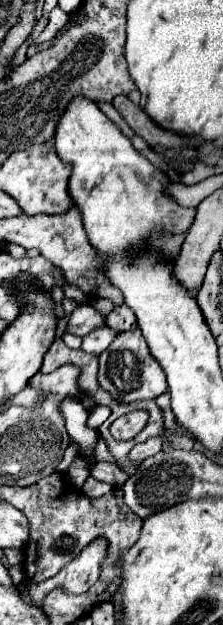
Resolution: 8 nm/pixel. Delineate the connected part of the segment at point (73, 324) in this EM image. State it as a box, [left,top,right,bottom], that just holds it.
[66,304,104,336]

